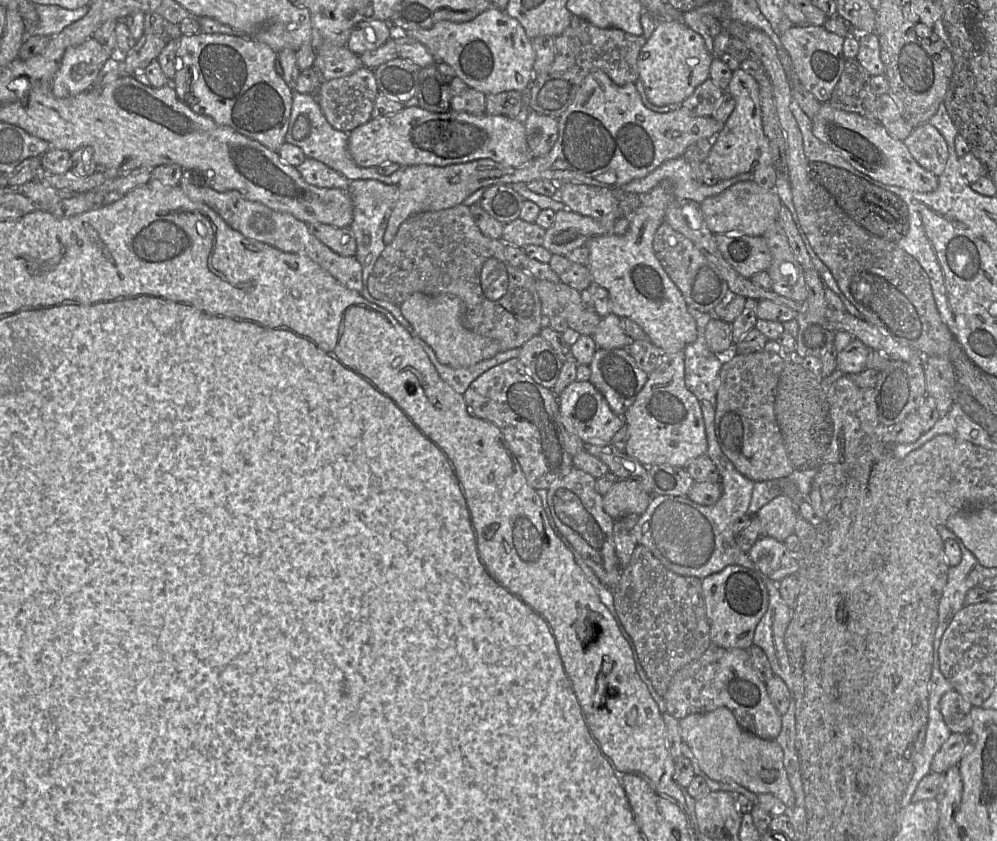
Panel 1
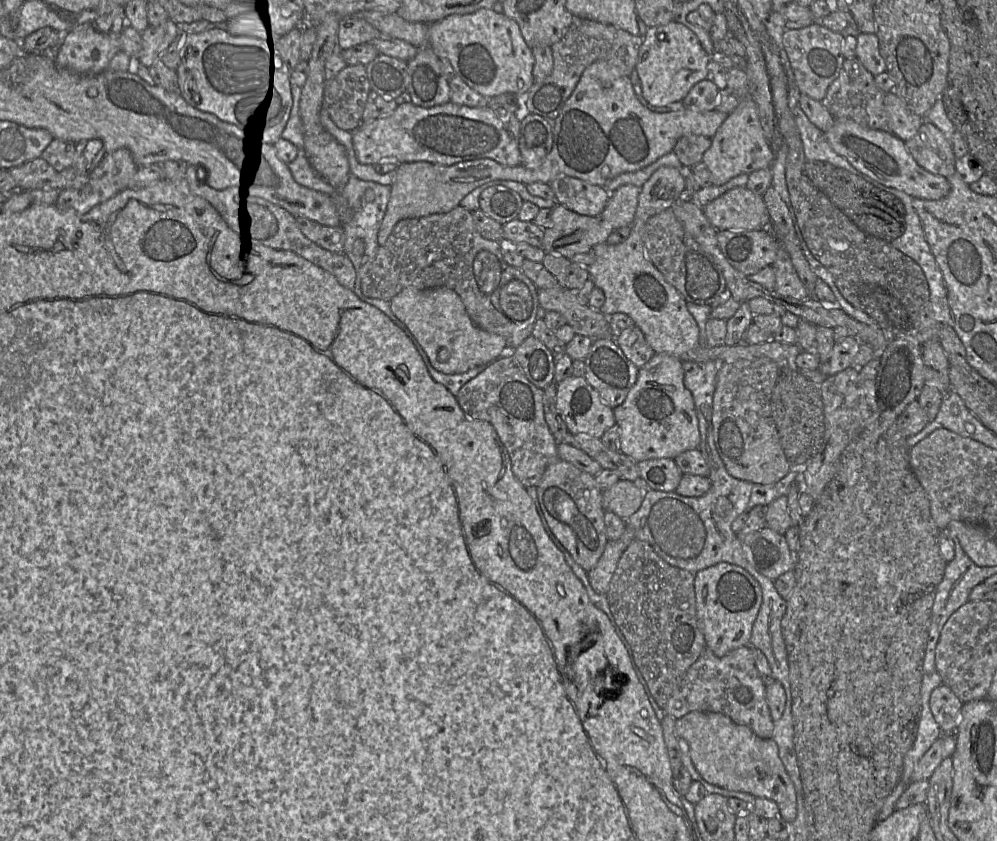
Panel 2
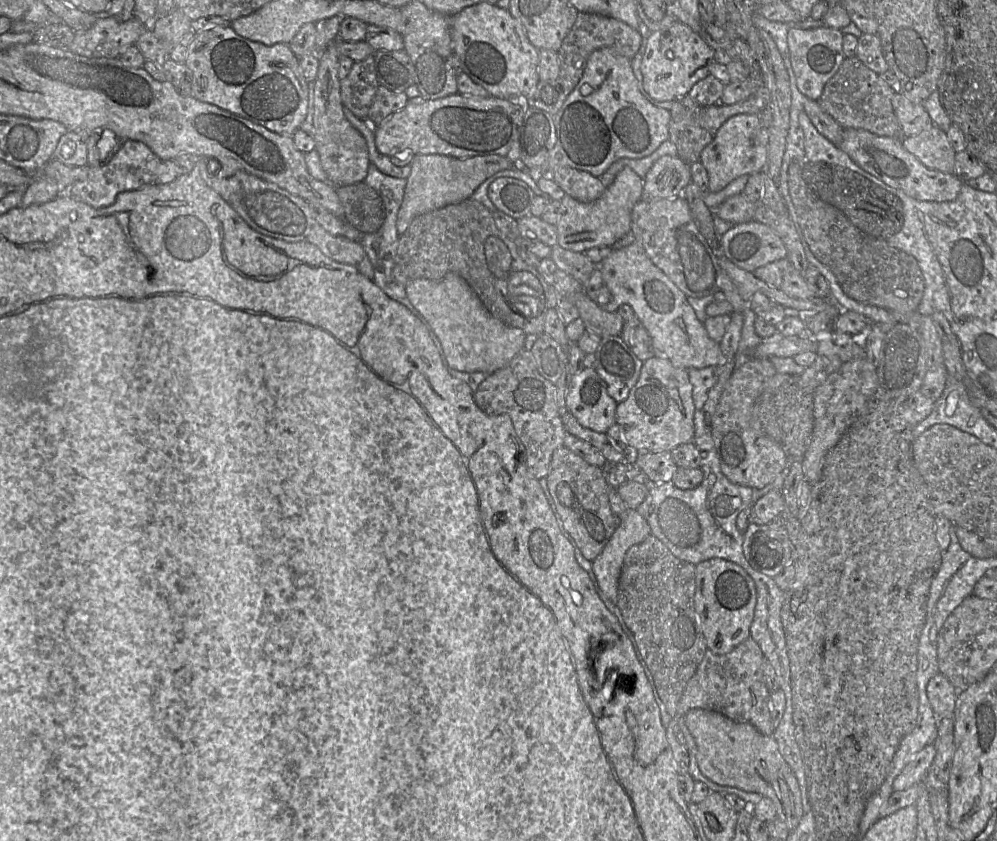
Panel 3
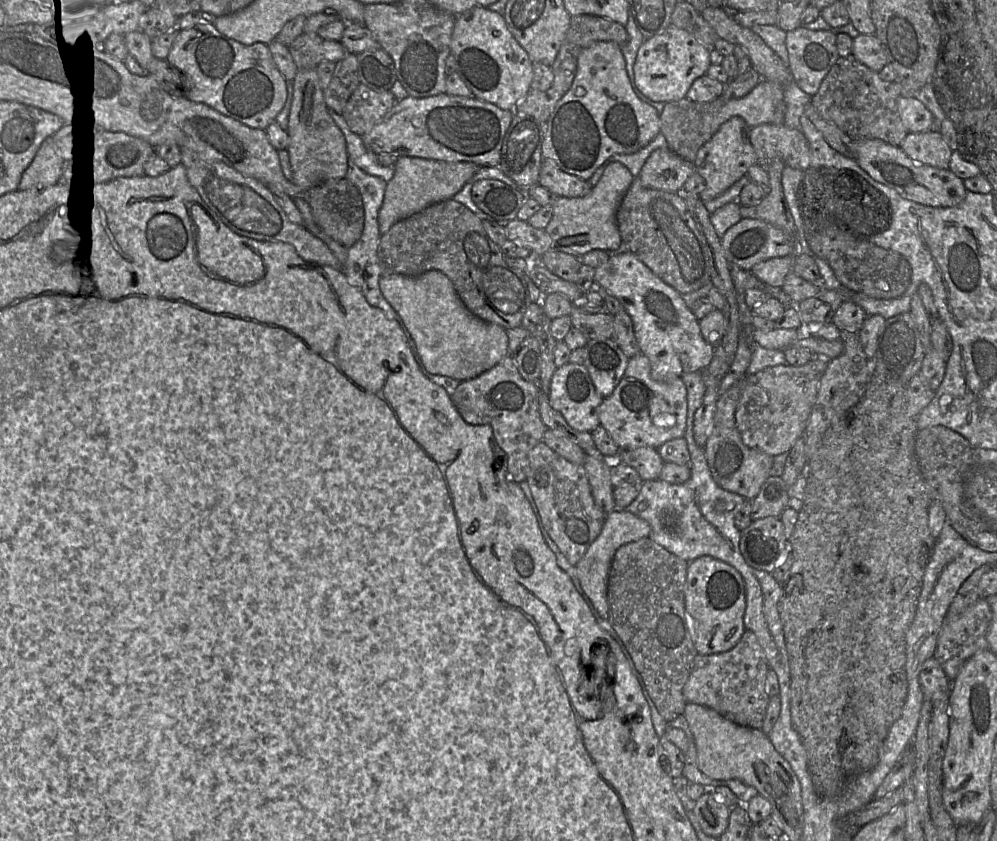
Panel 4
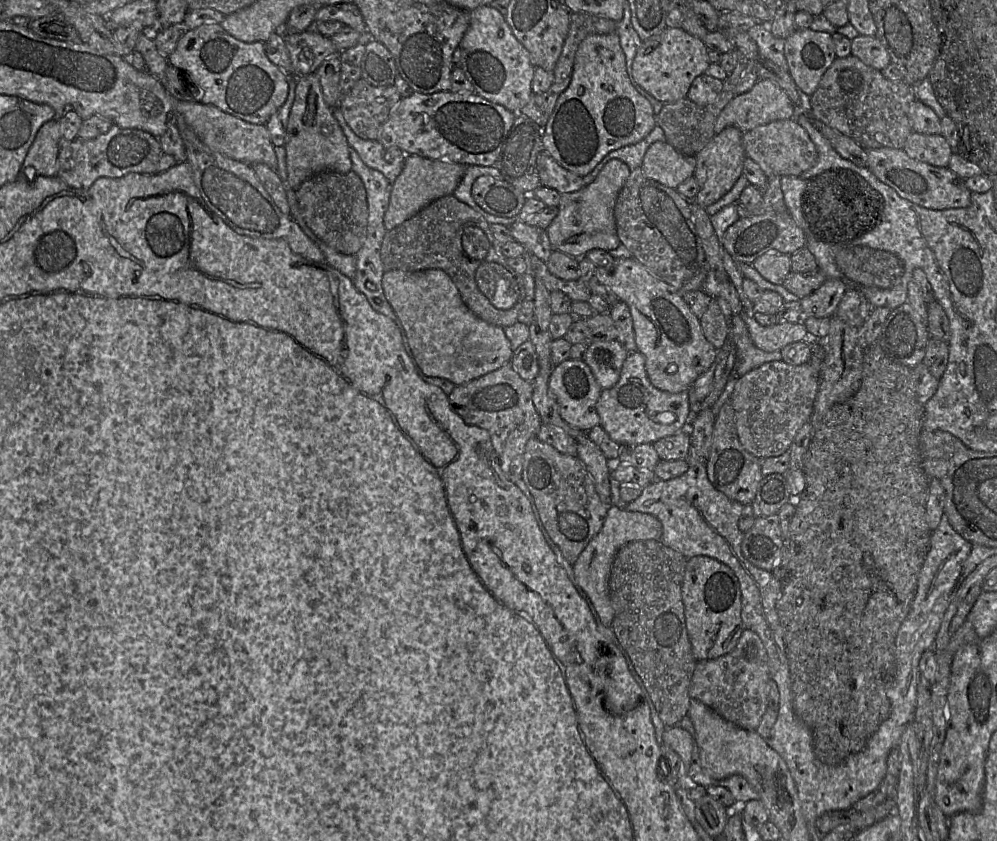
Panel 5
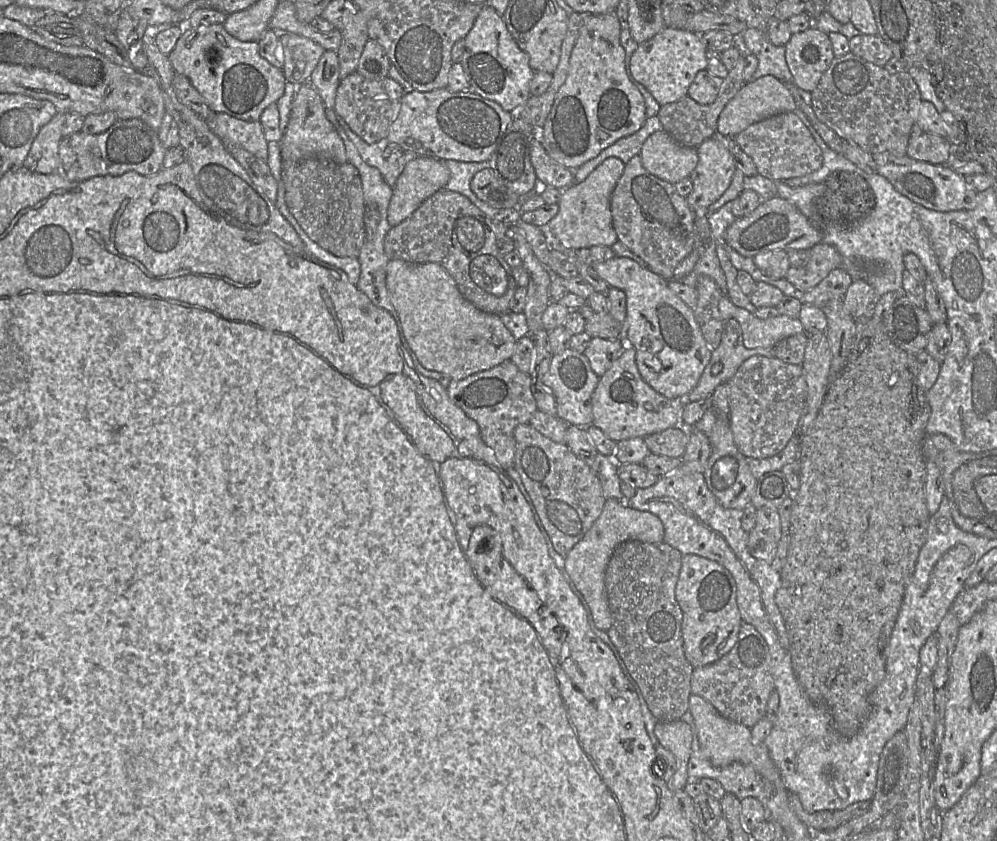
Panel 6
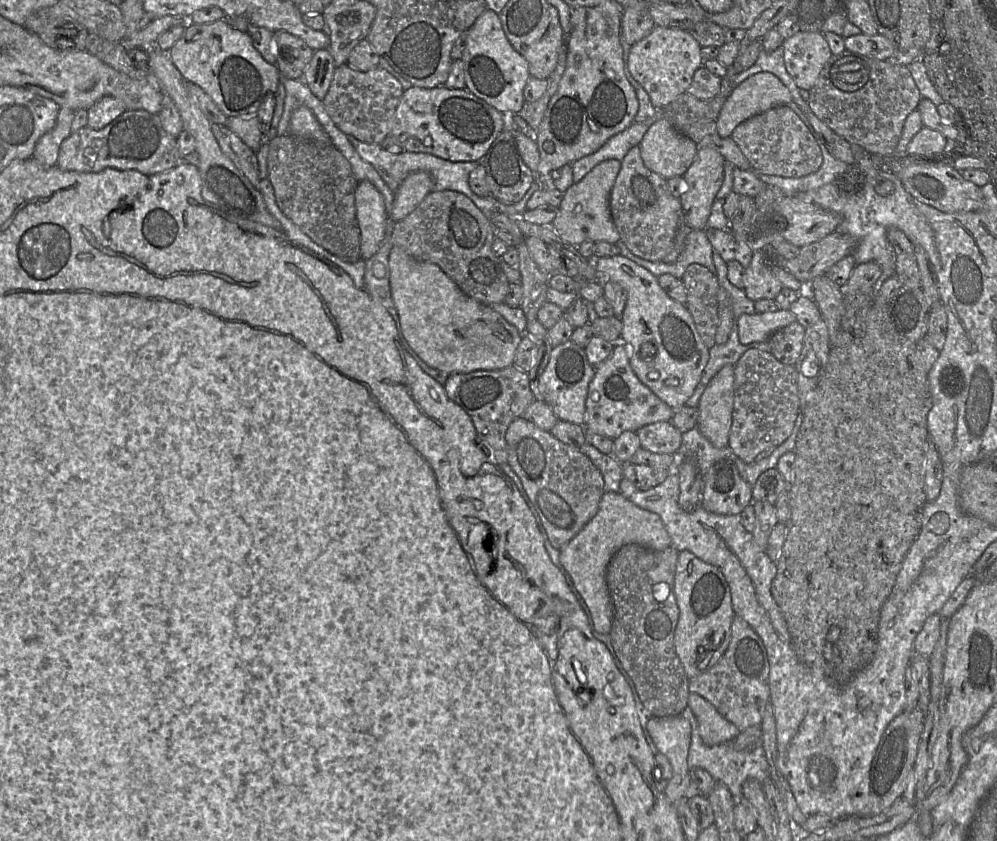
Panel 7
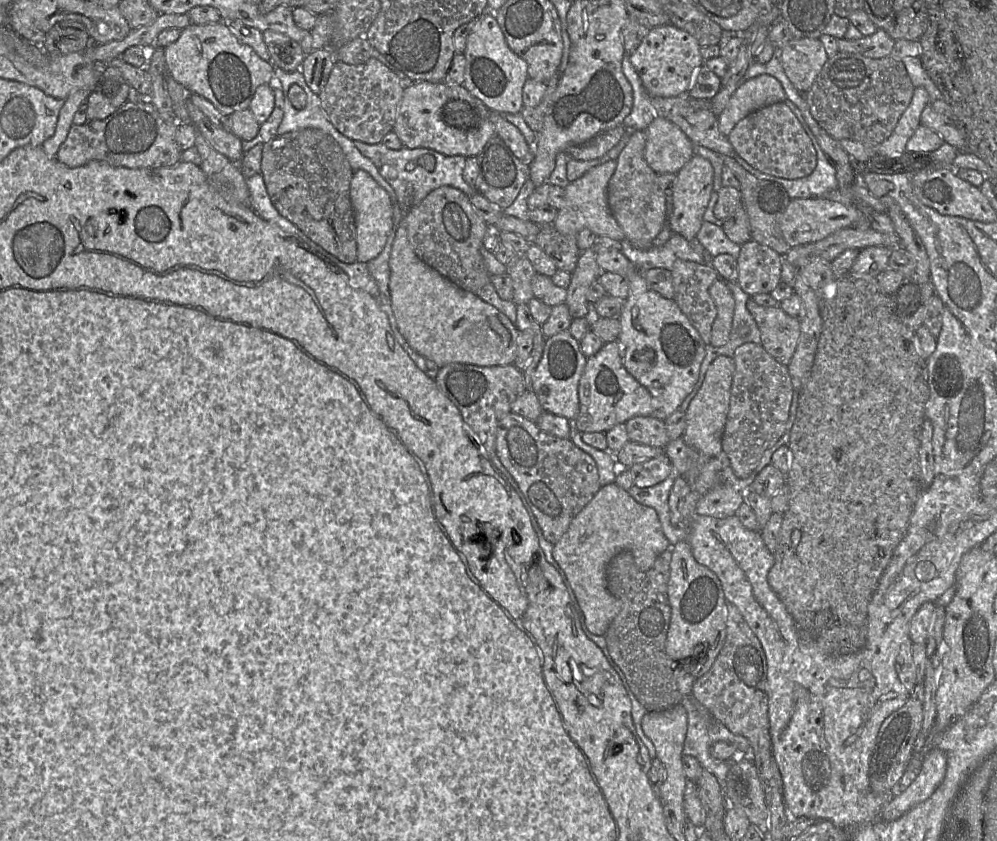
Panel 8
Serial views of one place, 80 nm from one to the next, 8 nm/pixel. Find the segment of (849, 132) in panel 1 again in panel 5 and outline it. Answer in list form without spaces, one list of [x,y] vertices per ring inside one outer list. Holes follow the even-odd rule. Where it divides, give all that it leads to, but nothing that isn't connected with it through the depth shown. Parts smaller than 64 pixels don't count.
[[[881,147],[867,150],[867,167],[902,198],[932,210],[968,207],[971,191],[965,180],[948,167],[936,167],[909,157],[903,149]]]

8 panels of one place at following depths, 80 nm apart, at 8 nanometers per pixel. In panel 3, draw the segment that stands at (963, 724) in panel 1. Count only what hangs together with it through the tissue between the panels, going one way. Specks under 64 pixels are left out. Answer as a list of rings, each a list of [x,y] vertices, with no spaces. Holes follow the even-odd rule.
[[[937,673],[931,678],[926,692],[937,719],[953,718],[958,692],[944,675]]]

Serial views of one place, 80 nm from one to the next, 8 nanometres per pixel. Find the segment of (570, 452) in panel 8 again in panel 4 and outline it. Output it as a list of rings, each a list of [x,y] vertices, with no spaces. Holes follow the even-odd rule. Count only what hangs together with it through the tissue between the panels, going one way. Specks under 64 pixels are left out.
[[[539,442],[529,452],[527,481],[550,537],[572,565],[576,565],[600,535],[606,515],[595,503],[584,465],[576,465]]]

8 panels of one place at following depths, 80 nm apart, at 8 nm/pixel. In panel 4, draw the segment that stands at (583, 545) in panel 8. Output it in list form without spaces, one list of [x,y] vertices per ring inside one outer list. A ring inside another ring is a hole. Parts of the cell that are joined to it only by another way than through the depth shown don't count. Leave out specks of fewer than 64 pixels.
[[[616,508],[606,515],[600,535],[594,540],[583,557],[575,565],[584,594],[590,599],[603,619],[609,618],[609,576],[611,563],[617,549],[624,544],[649,537],[650,532],[651,527],[648,522],[625,509]]]

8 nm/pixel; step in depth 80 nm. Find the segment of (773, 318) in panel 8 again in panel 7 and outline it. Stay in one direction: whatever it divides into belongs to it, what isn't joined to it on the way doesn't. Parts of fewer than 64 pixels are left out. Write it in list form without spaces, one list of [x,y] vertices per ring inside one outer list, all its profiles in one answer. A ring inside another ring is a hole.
[[[795,321],[769,338],[770,353],[783,364],[795,365],[803,348],[804,336],[805,328]]]

